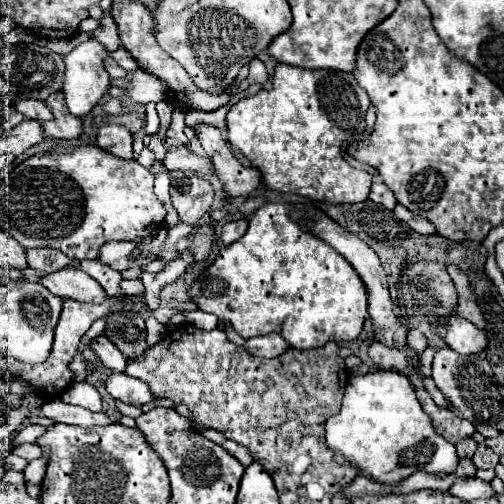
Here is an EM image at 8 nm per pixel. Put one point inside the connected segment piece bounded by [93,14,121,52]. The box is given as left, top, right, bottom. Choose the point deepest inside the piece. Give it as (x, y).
(107, 34)

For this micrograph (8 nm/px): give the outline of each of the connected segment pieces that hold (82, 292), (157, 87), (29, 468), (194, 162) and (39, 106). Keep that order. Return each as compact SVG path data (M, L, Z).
M63 268L55 274L49 274L41 280L41 284L59 298L69 298L77 302L89 302L89 304L101 304L107 294L101 288L97 280L87 276L83 270Z
M135 70L133 80L127 86L127 94L133 100L143 102L143 104L161 102L167 96L167 84L161 78L153 76L153 74L145 72L145 70Z
M37 458L33 462L29 462L23 470L23 476L25 476L25 484L35 484L39 486L43 482L43 476L45 476L45 468L47 468L47 462L43 458Z
M171 148L165 156L165 166L169 170L187 170L187 172L208 173L213 166L209 158L202 157L189 148Z
M27 100L27 102L19 102L17 106L15 106L15 110L19 112L19 114L23 114L25 118L29 118L29 120L51 120L53 118L53 114L51 114L51 110L45 106L45 102L39 102L39 100Z

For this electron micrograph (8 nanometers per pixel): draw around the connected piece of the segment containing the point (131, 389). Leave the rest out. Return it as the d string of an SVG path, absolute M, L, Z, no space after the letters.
M111 374L109 380L107 380L107 392L115 400L123 400L125 404L131 404L131 406L137 406L137 408L155 400L155 396L151 394L147 384L135 380L127 374Z

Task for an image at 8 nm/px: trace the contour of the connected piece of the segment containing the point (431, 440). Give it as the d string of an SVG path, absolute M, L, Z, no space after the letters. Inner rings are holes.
M375 370L367 372L365 376L351 378L343 396L341 412L337 416L331 416L325 424L325 438L327 446L349 458L349 462L359 468L359 473L365 473L381 484L397 484L403 478L407 478L407 474L419 470L425 470L429 474L439 474L439 472L451 474L459 464L455 446L435 432L429 414L425 414L421 404L417 402L415 388L411 386L409 378L405 374L391 370Z

